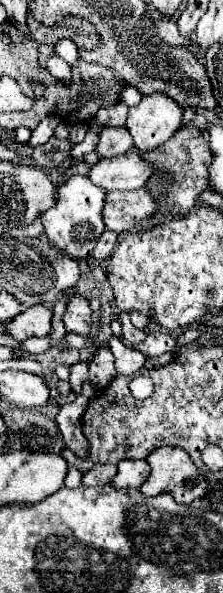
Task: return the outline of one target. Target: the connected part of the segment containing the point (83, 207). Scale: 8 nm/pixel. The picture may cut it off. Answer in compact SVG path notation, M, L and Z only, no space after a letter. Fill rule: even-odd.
M79 174L71 176L59 188L59 202L57 202L57 206L47 210L41 216L47 240L55 248L63 250L71 258L87 258L91 254L91 250L93 250L95 240L105 230L105 224L103 224L103 218L101 218L103 198L105 198L105 190L99 190L99 186L95 186L87 176L79 176Z

